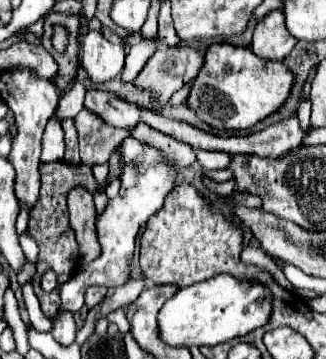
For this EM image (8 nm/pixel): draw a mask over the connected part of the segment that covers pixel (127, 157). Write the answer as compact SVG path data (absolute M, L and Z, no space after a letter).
M128 137L122 143L122 161L124 171L120 177L120 193L112 201L108 201L108 207L96 221L98 229L98 241L102 247L102 253L96 261L90 265L84 265L70 281L64 283L60 291L60 311L68 309L76 313L82 309L85 303L84 293L90 285L106 285L106 287L118 287L130 277L130 261L134 255L134 243L140 227L164 205L166 195L174 189L174 181L178 175L178 169L164 159L164 155L138 139Z

